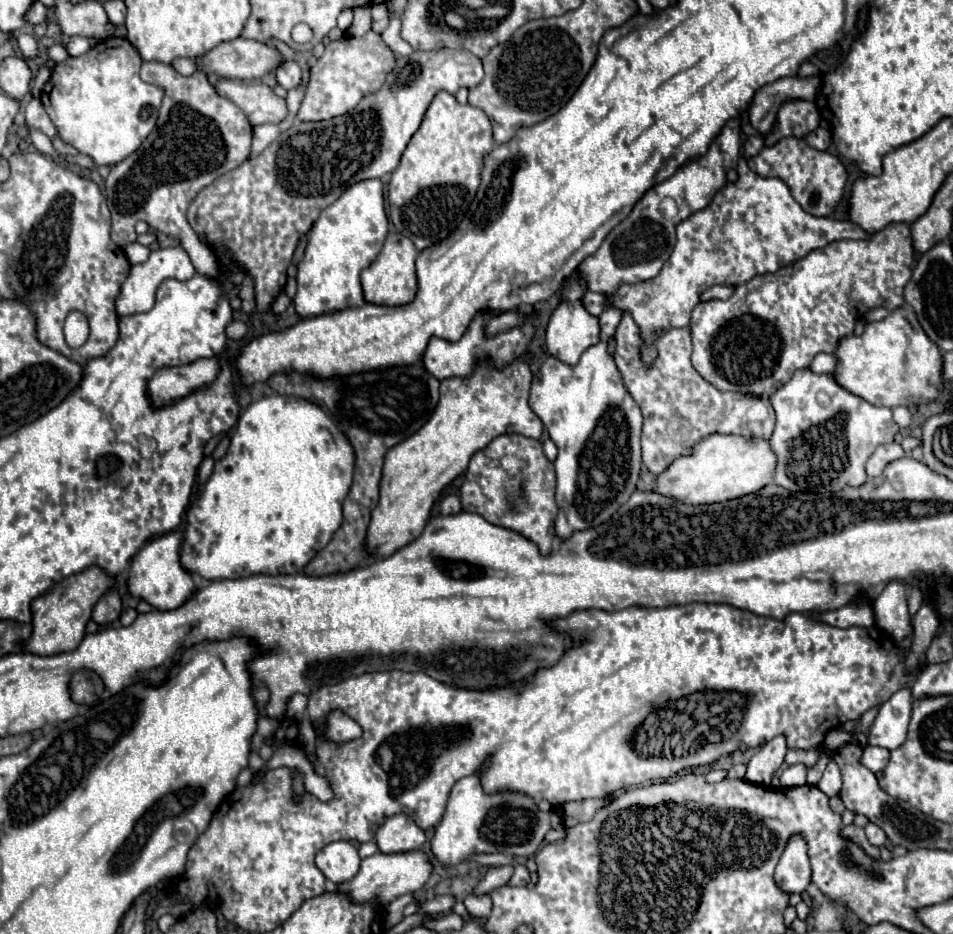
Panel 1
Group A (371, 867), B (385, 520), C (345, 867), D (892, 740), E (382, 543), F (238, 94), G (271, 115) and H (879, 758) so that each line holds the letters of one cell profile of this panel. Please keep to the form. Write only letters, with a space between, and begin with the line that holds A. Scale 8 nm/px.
A
B E
C
D
F G
H

